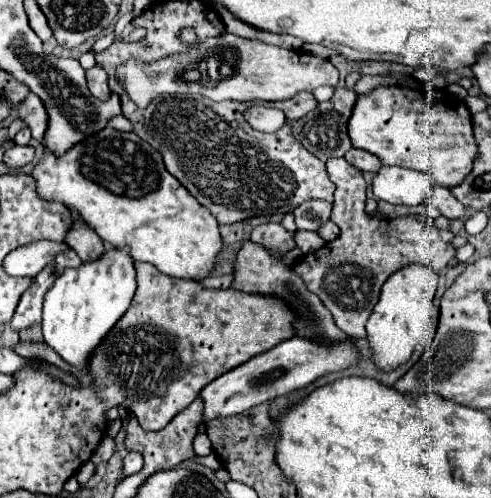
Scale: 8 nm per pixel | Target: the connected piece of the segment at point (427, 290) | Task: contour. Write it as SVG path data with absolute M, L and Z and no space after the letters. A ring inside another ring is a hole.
M409 264L407 268L395 272L385 284L379 302L373 308L373 314L367 322L367 342L371 348L371 360L381 372L391 372L397 366L405 364L415 346L421 342L429 328L437 326L435 310L435 292L437 292L437 274L427 266Z

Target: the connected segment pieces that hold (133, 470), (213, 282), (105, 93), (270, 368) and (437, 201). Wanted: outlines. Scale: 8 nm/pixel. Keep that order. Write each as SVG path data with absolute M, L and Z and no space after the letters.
M129 452L123 460L123 474L121 478L127 478L131 474L137 474L143 468L143 456L139 452Z
M209 276L209 280L203 280L201 284L205 288L231 288L231 282L233 282L233 276Z
M93 66L87 70L87 84L89 84L89 92L95 98L107 100L109 98L109 86L107 86L107 74L101 66Z
M293 336L293 338L277 344L275 348L251 358L247 364L241 364L241 366L233 368L231 372L225 372L211 384L207 384L207 388L203 388L203 392L199 392L199 398L205 404L205 420L241 414L247 408L257 406L265 400L289 394L291 390L305 388L313 380L327 376L331 372L343 370L343 368L355 364L357 360L359 360L357 346L347 340L341 344L333 344L333 346L321 346L311 340Z
M439 184L433 186L433 194L425 200L425 204L437 208L449 220L461 218L463 212L465 212L465 206L455 200L455 196L451 194L451 190L445 188L445 186L439 186Z

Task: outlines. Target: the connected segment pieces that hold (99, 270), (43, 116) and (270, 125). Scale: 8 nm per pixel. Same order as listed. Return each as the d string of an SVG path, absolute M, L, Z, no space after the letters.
M109 248L101 260L67 268L49 288L43 304L43 338L71 366L87 368L91 352L127 312L135 290L135 266L129 248Z
M29 94L19 106L19 118L29 126L33 138L41 142L47 130L47 112L43 108L43 102L37 96Z
M264 106L247 108L245 118L251 124L251 128L265 133L276 132L285 122L285 114L281 110Z

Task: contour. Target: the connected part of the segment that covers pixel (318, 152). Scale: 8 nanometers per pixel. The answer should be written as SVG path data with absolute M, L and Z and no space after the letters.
M335 88L335 94L327 102L319 102L317 110L309 112L301 120L293 124L295 138L321 162L327 162L329 158L343 158L345 152L351 148L351 140L347 136L347 120L353 110L353 102L357 100L357 94L347 88Z

